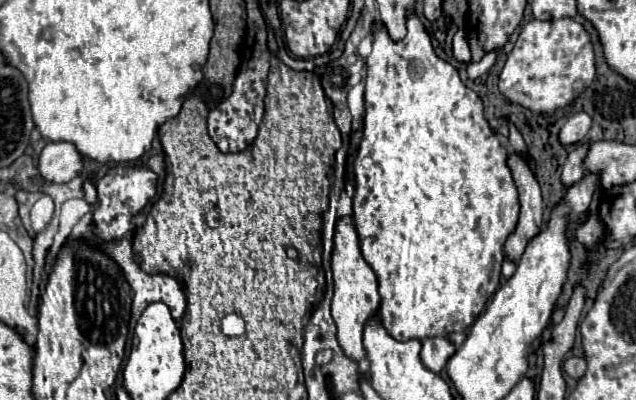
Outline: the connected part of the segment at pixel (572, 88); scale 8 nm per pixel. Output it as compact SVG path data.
M574 19L530 21L518 35L512 53L500 73L500 93L510 101L520 103L540 115L554 115L554 111L570 105L594 81L594 47L590 33Z

